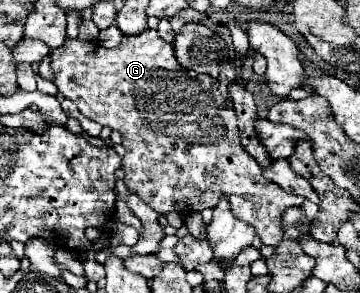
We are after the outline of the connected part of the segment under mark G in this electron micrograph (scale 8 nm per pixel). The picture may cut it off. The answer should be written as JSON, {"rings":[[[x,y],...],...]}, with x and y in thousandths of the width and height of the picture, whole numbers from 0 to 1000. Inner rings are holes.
{"rings":[[[403,102],[397,116],[381,116],[381,123],[347,123],[342,143],[319,164],[292,164],[292,157],[275,157],[269,143],[208,143],[208,164],[214,164],[214,184],[225,177],[225,205],[208,205],[203,218],[208,225],[192,225],[197,205],[175,205],[175,184],[169,177],[147,177],[142,184],[142,205],[153,212],[153,225],[142,225],[147,239],[147,287],[164,300],[164,314],[203,341],[219,369],[219,382],[231,396],[242,396],[247,410],[264,410],[275,423],[292,423],[314,444],[325,444],[336,464],[342,464],[342,498],[347,498],[347,532],[342,532],[342,587],[347,587],[347,628],[392,669],[397,689],[408,689],[431,724],[442,730],[464,730],[464,724],[508,724],[508,717],[542,717],[542,724],[558,724],[564,710],[597,710],[603,703],[603,683],[614,669],[631,669],[636,689],[642,689],[642,717],[675,744],[675,754],[686,758],[692,768],[703,771],[714,785],[714,805],[725,812],[725,826],[736,836],[767,843],[786,819],[786,785],[783,785],[783,734],[803,703],[839,703],[842,672],[808,666],[781,648],[781,635],[747,621],[736,601],[731,601],[731,580],[725,567],[714,567],[714,546],[692,532],[692,519],[681,512],[681,498],[669,491],[669,457],[664,457],[664,437],[658,437],[658,389],[647,382],[647,362],[614,328],[608,314],[608,273],[575,259],[575,253],[547,253],[536,239],[514,239],[503,218],[492,218],[492,191],[486,191],[486,171],[469,143],[458,143],[436,102]],[[236,150],[247,150],[247,218],[236,212]]]}

